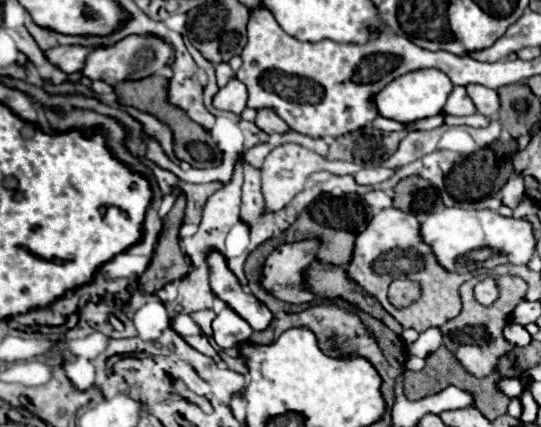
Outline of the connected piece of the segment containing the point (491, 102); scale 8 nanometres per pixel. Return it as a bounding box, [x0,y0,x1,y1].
[464,84,500,118]

